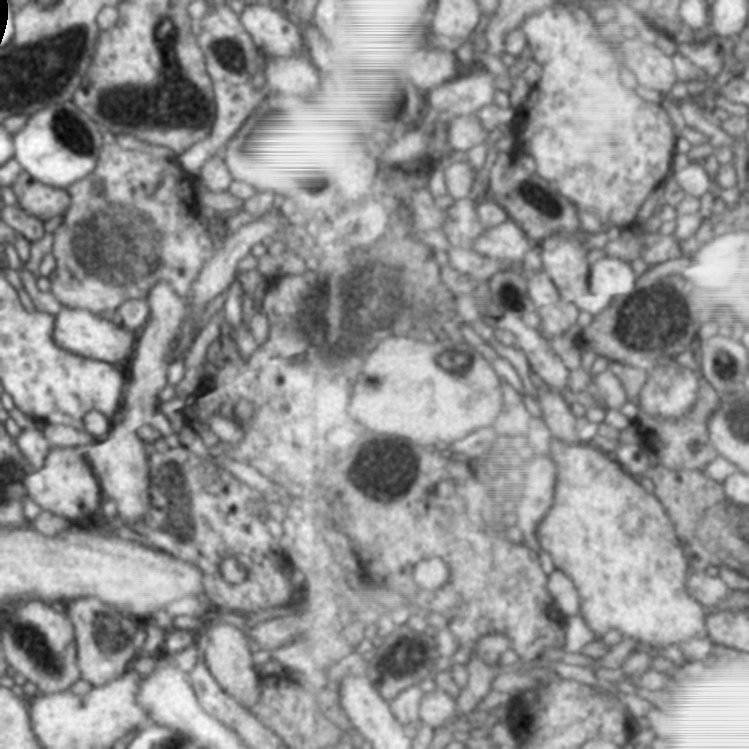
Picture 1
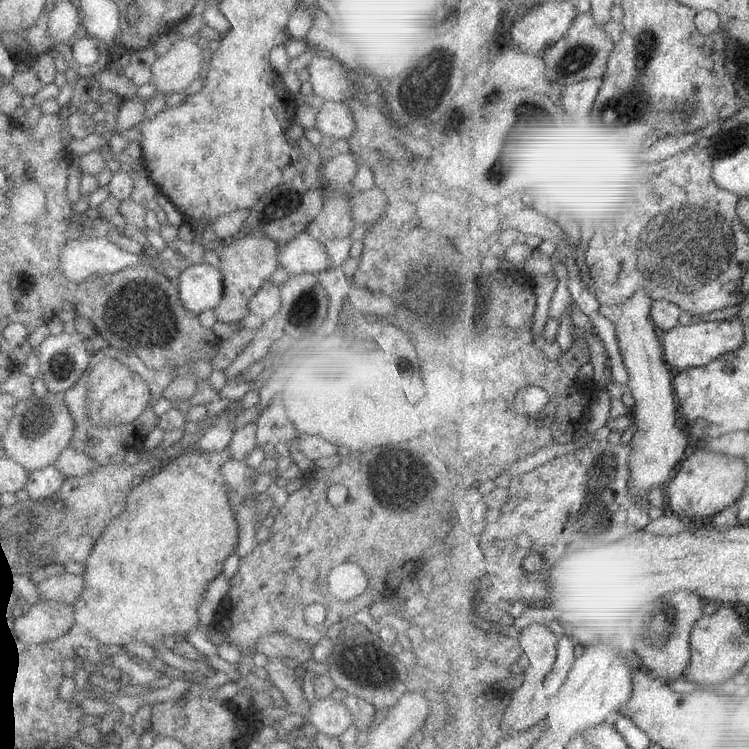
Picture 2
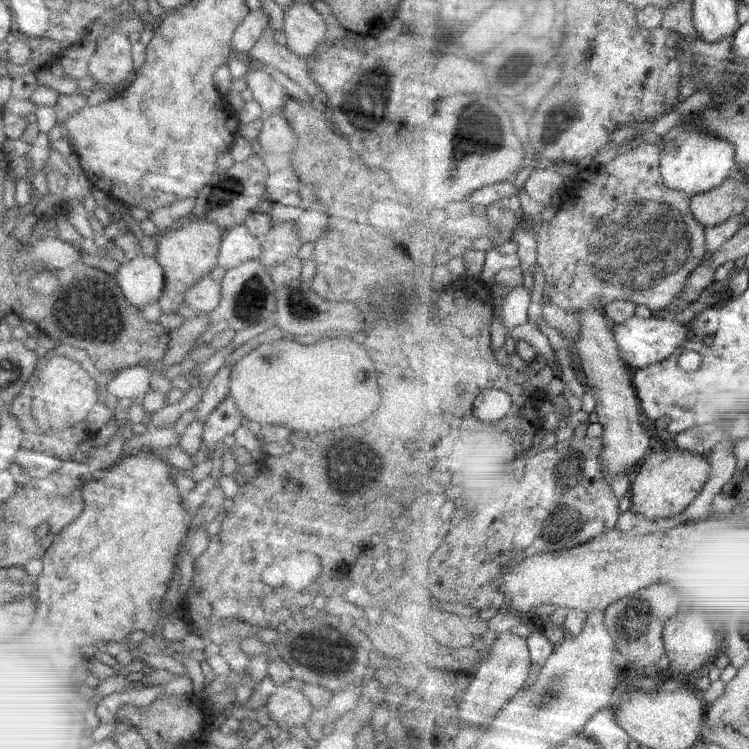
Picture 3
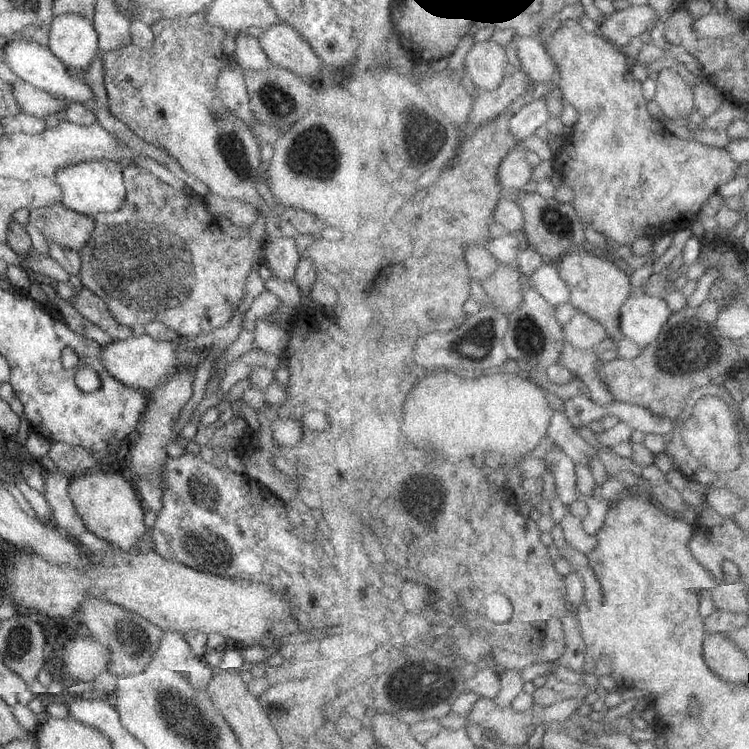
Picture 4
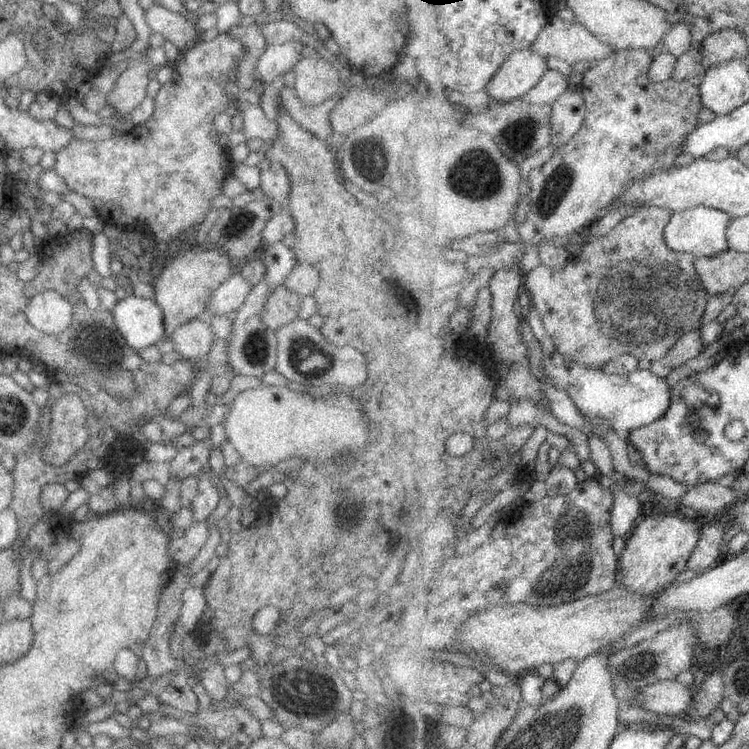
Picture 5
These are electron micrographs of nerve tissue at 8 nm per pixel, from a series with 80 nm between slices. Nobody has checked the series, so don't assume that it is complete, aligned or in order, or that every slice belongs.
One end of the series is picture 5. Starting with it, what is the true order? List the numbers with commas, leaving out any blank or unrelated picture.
5, 4, 3, 2, 1

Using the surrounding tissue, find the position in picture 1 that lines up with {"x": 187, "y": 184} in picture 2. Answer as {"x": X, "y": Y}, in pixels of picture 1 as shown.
{"x": 632, "y": 177}

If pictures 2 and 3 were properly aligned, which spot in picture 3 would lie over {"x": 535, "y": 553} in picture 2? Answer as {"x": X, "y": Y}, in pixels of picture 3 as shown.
{"x": 505, "y": 558}

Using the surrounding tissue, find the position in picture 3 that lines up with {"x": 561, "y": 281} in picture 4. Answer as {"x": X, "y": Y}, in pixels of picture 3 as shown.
{"x": 219, "y": 245}

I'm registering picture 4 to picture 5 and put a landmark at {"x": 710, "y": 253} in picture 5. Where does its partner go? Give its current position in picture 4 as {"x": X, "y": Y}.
{"x": 82, "y": 212}

